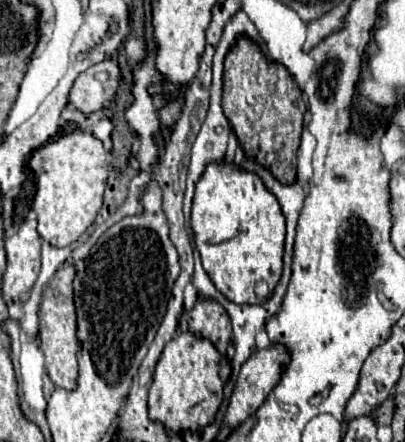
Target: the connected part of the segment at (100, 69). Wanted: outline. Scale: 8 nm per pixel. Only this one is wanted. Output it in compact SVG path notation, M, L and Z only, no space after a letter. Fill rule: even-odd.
M112 60L90 66L74 80L68 102L80 112L96 112L110 104L120 84L120 68Z

